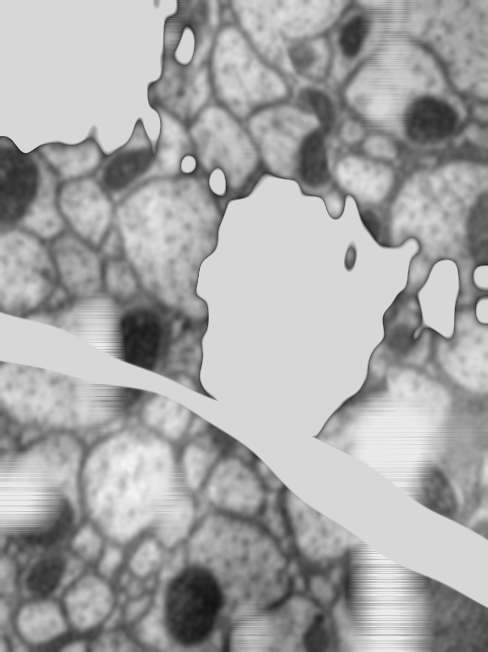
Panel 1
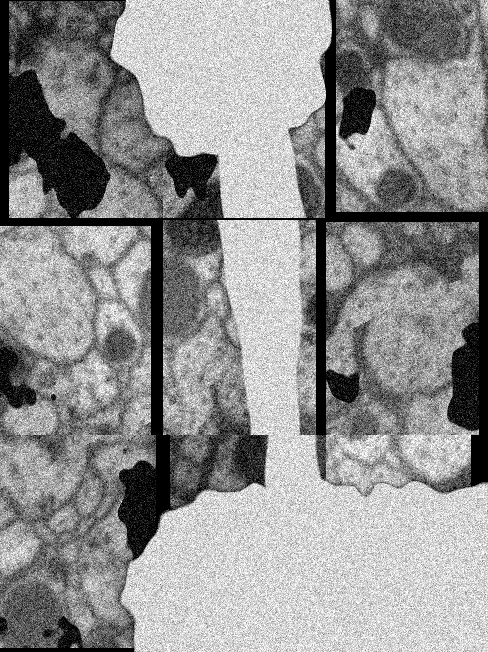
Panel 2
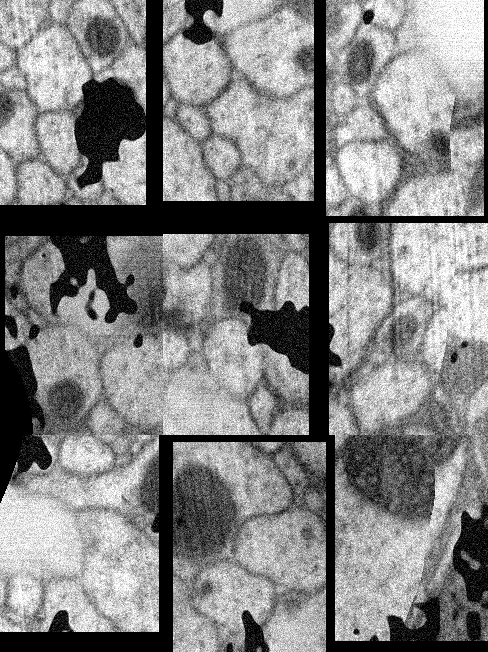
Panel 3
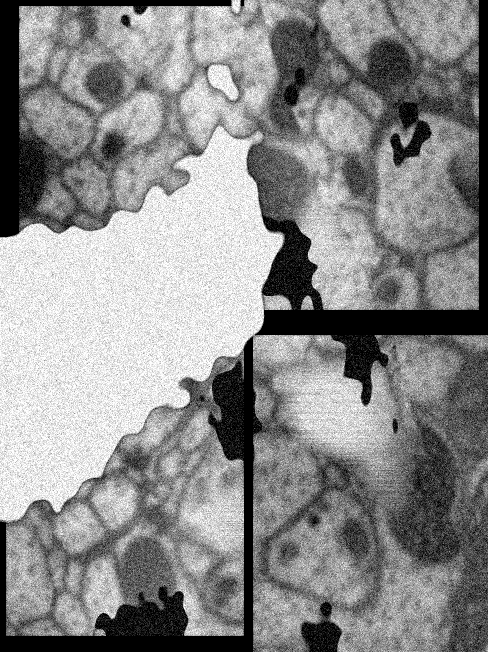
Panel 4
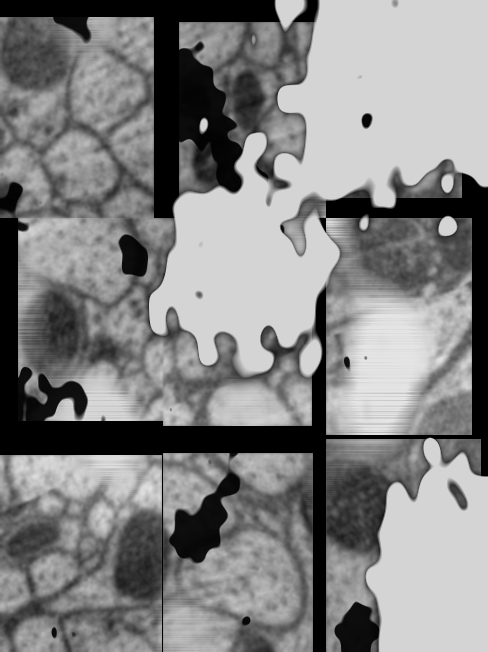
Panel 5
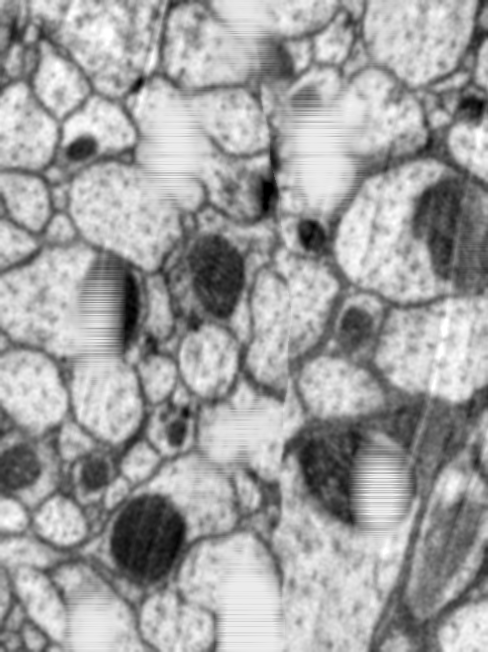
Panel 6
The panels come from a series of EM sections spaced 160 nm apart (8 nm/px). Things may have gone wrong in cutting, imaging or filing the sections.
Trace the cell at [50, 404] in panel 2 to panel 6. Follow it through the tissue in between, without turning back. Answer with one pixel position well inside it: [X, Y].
[159, 377]

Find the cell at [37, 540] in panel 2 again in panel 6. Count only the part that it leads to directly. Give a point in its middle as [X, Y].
[60, 520]

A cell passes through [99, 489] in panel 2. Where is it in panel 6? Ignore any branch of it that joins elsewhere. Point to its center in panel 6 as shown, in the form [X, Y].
[140, 463]

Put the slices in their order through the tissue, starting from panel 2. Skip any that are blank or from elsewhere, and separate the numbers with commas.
2, 4, 1, 5, 3, 6

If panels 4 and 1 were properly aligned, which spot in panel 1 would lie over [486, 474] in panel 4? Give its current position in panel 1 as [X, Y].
[481, 515]

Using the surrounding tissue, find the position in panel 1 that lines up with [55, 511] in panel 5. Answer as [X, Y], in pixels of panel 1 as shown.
[95, 532]

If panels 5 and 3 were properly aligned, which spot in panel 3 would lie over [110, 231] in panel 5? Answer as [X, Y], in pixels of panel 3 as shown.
[190, 171]

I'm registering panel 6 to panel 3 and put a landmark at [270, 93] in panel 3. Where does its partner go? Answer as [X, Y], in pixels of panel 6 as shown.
[235, 163]

